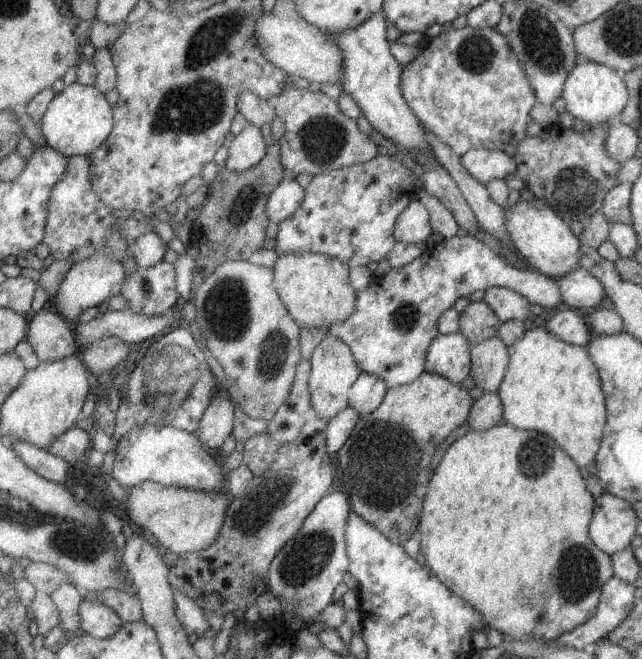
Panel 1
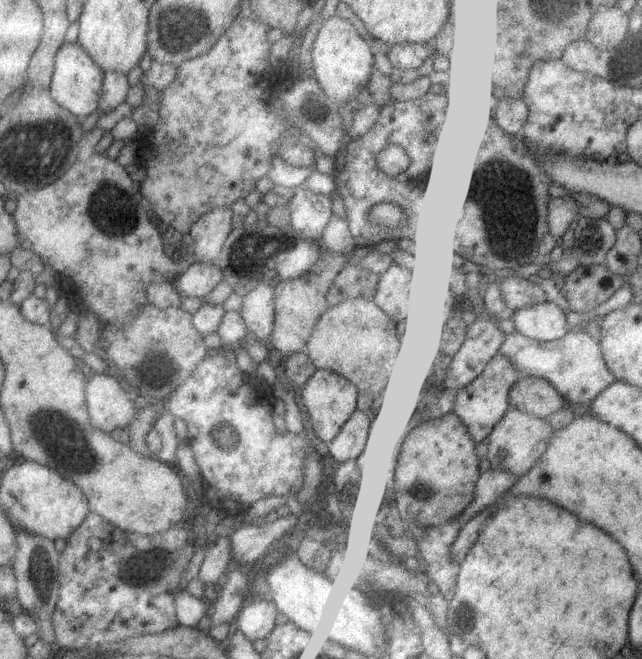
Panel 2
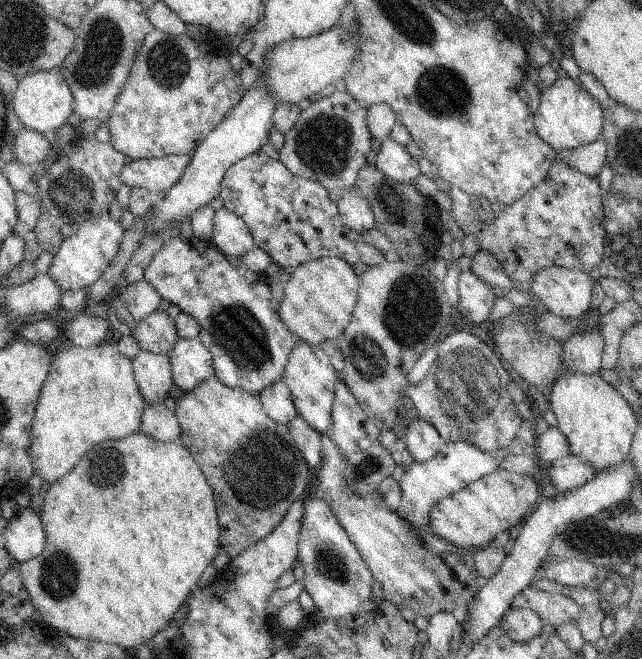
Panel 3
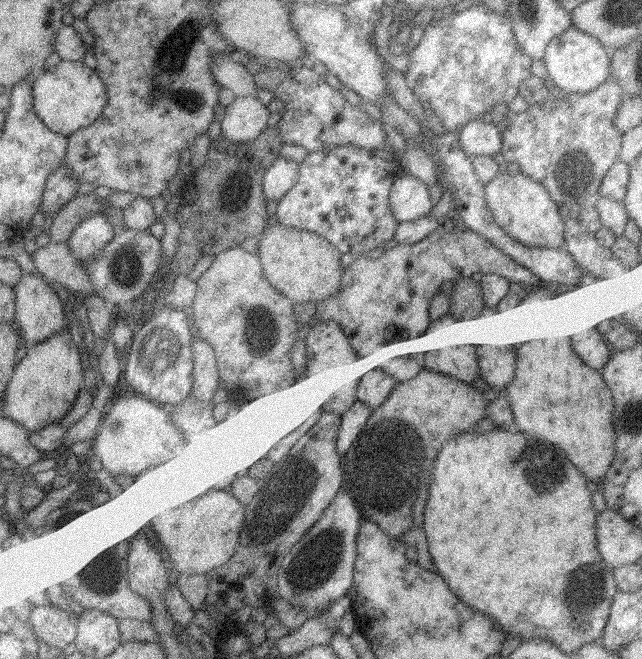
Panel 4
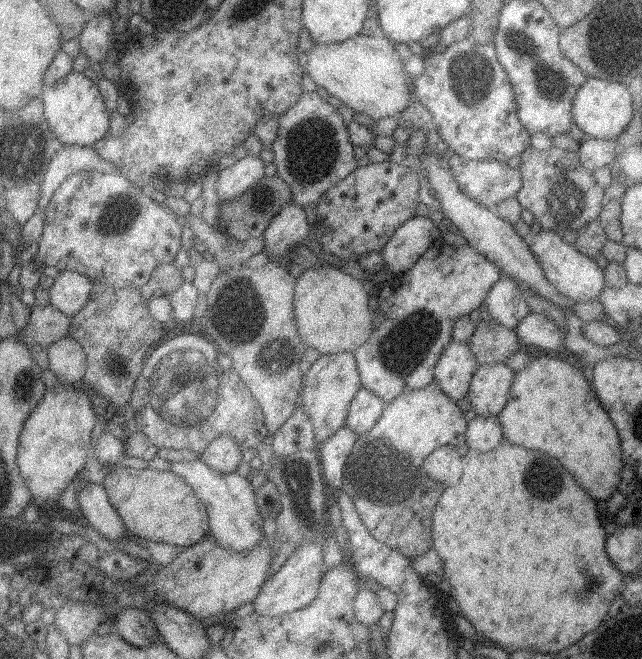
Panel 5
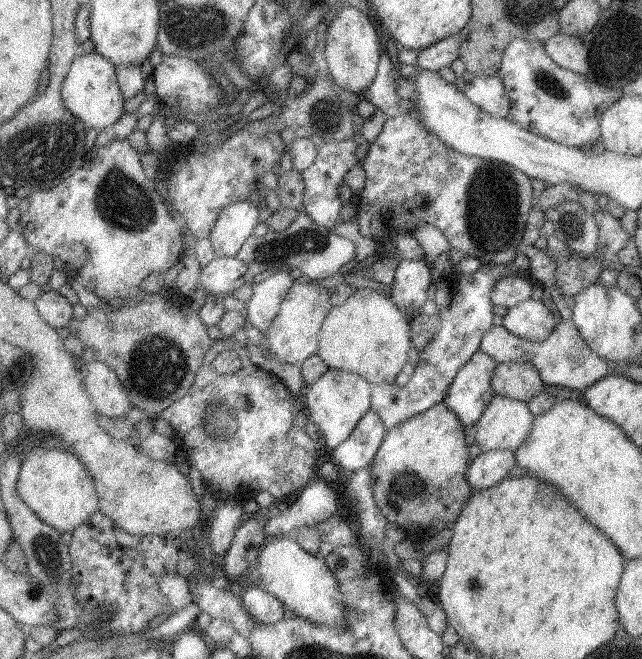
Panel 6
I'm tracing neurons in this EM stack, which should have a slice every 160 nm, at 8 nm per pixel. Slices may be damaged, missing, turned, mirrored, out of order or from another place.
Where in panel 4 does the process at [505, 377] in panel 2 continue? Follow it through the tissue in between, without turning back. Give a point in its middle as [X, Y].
[452, 355]

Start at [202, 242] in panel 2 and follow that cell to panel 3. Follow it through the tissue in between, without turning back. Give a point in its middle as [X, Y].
[394, 160]

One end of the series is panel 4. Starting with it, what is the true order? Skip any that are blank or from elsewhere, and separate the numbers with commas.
4, 1, 3, 5, 6, 2

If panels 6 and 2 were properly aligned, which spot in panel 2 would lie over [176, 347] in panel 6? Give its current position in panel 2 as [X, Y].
[164, 344]

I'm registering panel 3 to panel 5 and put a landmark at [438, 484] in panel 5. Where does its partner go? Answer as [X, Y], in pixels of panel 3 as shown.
[203, 484]

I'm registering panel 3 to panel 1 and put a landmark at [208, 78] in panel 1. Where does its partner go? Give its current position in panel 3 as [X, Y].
[433, 78]

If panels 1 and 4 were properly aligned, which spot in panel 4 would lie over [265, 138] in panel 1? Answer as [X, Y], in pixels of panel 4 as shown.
[259, 125]

